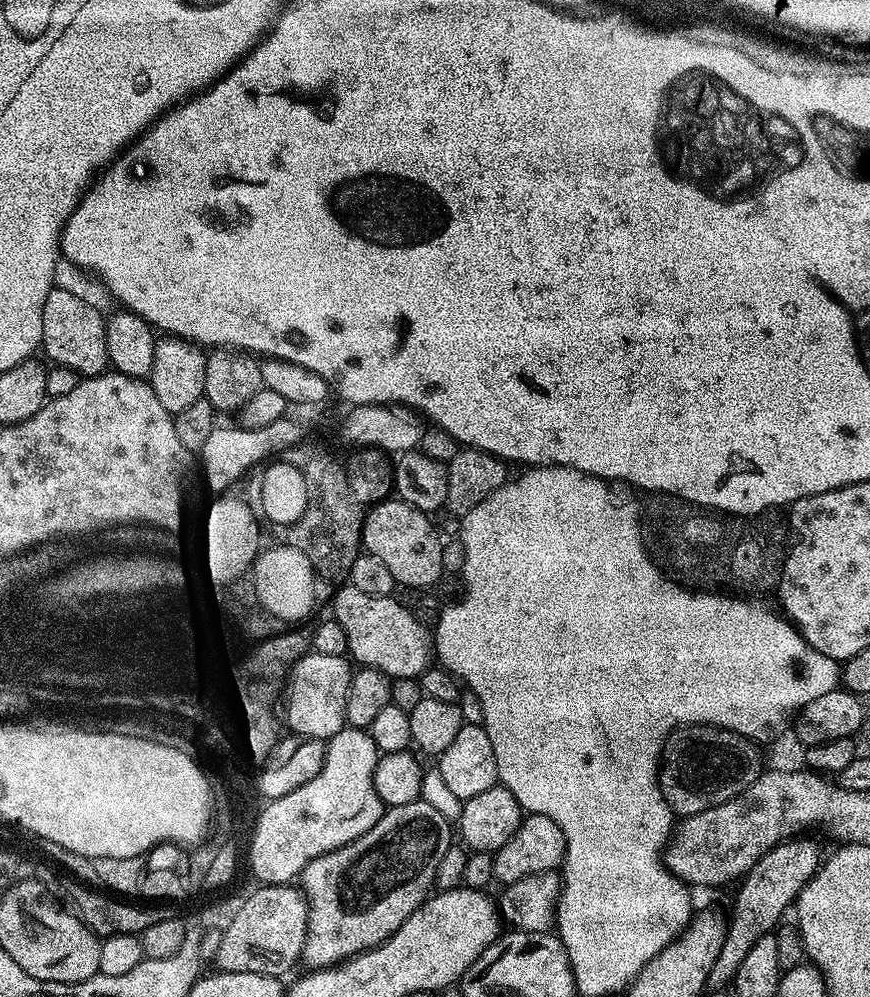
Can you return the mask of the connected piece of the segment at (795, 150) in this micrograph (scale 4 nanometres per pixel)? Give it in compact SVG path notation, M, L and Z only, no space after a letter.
M682 68L673 75L670 88L660 92L656 160L660 160L668 180L696 188L700 196L708 196L716 204L740 204L740 200L760 196L780 176L788 176L788 172L808 164L808 152L822 143L815 123L808 132L815 132L812 140L800 132L792 112L788 116L780 108L772 115L761 112L754 102L730 90L720 72L712 72L712 68Z

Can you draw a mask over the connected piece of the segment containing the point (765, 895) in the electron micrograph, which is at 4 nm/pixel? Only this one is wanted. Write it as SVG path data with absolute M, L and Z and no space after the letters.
M789 838L775 844L739 881L736 892L736 917L726 924L722 950L712 967L712 976L735 981L736 971L758 938L769 935L785 919L784 911L791 909L808 879L821 866L820 848L812 840Z

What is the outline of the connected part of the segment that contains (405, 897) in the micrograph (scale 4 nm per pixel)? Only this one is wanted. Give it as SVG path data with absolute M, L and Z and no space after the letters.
M418 799L410 802L406 806L388 808L384 815L380 817L380 821L374 826L370 826L370 830L366 830L366 834L362 834L357 840L351 840L346 846L336 848L332 852L327 852L318 858L314 858L314 862L307 864L302 873L302 881L304 880L302 886L310 905L308 914L308 938L304 943L303 959L305 961L309 960L309 962L312 963L309 965L312 966L327 966L347 957L354 956L357 952L364 952L365 949L372 948L373 945L380 944L386 938L393 936L398 930L398 926L402 926L402 922L406 922L406 918L410 918L410 914L414 914L414 910L418 910L421 904L428 899L436 882L438 862L442 862L446 850L453 847L453 844L453 825L445 816L438 814L438 810L434 810L434 806L430 806L430 802Z

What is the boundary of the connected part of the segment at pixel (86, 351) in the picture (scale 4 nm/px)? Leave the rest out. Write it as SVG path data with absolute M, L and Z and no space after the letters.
M49 287L44 293L46 298L46 306L42 306L42 352L43 355L48 355L52 359L53 365L69 368L76 372L77 377L87 378L89 376L103 376L105 372L109 371L110 365L108 363L108 350L106 348L106 316L105 313L100 313L94 305L88 300L83 300L76 292L71 292L68 288L52 288Z

